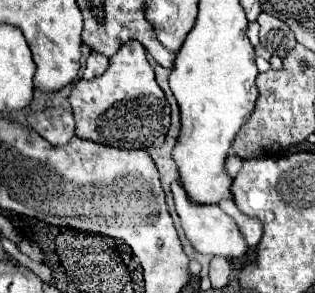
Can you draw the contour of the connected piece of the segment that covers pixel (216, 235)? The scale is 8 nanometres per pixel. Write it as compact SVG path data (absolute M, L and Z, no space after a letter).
M175 180L171 184L171 192L173 192L175 210L181 218L181 226L185 230L185 236L197 252L209 254L213 257L223 256L232 260L241 259L245 255L247 244L245 244L243 236L239 234L235 222L217 204L213 204L213 206L195 206L195 202L191 202L191 198L187 198L187 192L183 192L183 184L179 180Z

